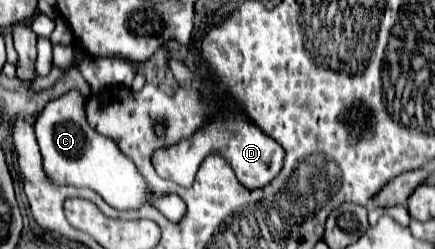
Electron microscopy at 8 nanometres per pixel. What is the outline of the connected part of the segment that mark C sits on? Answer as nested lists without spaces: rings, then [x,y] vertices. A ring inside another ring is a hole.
[[[71,91],[49,101],[35,121],[35,133],[43,155],[43,167],[53,181],[61,185],[87,185],[89,181],[89,188],[118,210],[139,209],[149,203],[171,221],[179,221],[185,215],[185,203],[179,195],[169,193],[163,197],[153,197],[147,181],[137,171],[135,163],[121,155],[123,151],[117,147],[117,143],[89,127],[85,119],[85,97],[81,93]]]

